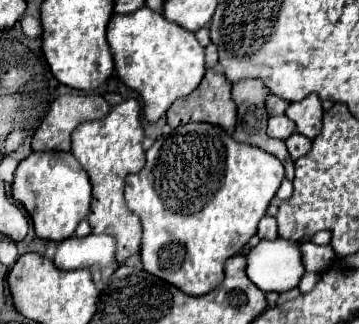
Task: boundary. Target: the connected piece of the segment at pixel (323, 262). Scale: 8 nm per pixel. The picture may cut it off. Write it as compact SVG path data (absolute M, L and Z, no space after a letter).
M299 242L299 248L303 252L305 270L311 270L311 272L326 269L336 257L330 245L315 246L311 242Z

